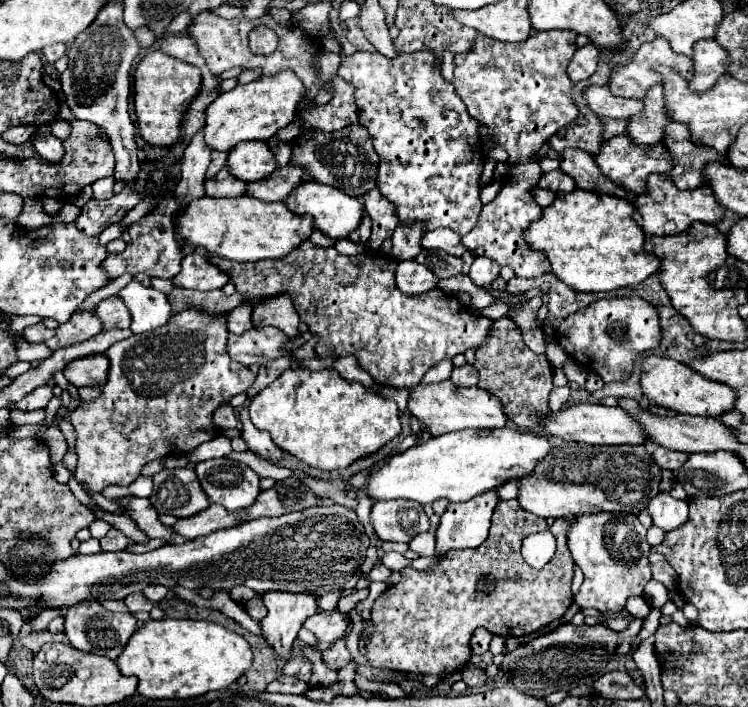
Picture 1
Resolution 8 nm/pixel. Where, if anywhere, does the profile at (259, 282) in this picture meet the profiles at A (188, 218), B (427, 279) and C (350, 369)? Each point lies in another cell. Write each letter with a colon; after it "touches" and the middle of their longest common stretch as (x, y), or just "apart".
A: touches (256, 261)
B: touches (406, 293)
C: touches (359, 365)

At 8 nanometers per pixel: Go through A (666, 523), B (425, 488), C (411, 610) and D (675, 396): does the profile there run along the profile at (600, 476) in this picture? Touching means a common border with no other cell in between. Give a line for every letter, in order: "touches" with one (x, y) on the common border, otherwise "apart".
A: touches (651, 500)
B: touches (537, 466)
C: touches (529, 511)
D: apart

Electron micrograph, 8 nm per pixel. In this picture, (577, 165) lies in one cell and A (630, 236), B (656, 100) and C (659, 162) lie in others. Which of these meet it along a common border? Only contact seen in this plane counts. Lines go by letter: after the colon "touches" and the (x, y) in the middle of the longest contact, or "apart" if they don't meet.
A: touches (604, 193)
B: apart
C: touches (608, 178)

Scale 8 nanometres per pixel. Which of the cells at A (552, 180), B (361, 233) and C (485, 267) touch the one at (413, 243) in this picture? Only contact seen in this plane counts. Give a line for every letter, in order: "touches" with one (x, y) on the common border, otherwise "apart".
A: apart
B: apart
C: apart

